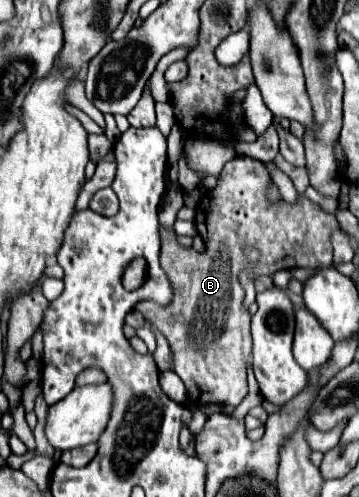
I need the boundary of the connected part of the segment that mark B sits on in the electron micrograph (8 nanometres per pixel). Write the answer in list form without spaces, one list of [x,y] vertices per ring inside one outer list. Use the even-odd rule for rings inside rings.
[[[252,158],[226,162],[218,186],[208,190],[196,210],[196,228],[207,252],[182,248],[174,232],[162,232],[160,266],[174,288],[174,300],[168,306],[158,306],[152,300],[136,304],[136,310],[166,336],[172,352],[172,372],[186,384],[190,404],[194,406],[218,402],[237,407],[248,394],[246,370],[252,358],[252,336],[250,314],[242,308],[244,288],[238,274],[242,270],[250,274],[274,274],[278,268],[290,266],[332,266],[330,234],[338,228],[334,214],[326,214],[302,194],[298,196],[298,204],[270,204],[264,196],[268,184],[270,176],[262,162]],[[248,246],[260,252],[256,264],[244,256],[244,248]]]

